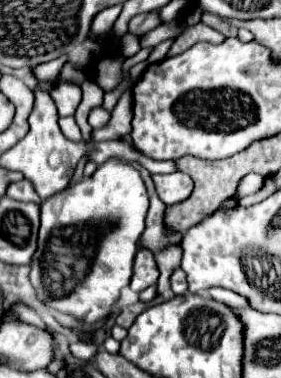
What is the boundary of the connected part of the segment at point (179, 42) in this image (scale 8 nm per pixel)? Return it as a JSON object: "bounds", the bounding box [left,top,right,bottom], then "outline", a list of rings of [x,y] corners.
{"bounds":[166,22,226,58],"outline":[[[200,22],[200,24],[192,26],[192,28],[188,28],[182,36],[178,36],[178,38],[172,42],[172,46],[170,46],[170,50],[168,50],[166,58],[172,58],[172,56],[182,54],[186,48],[194,46],[196,42],[220,44],[220,42],[224,42],[224,40],[226,40],[226,36],[224,36],[224,34],[220,34],[218,30],[214,30],[214,28],[210,28],[210,26],[206,26],[206,24],[202,24],[202,22]]]}

